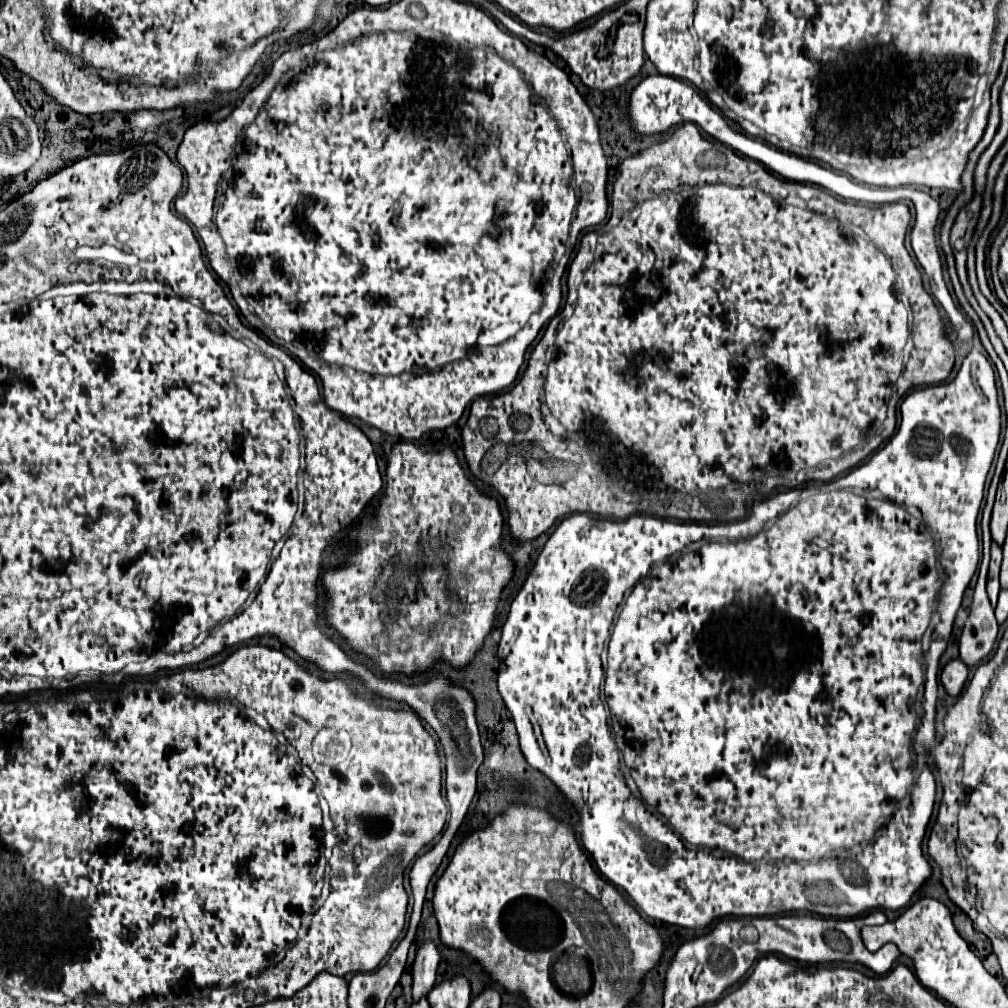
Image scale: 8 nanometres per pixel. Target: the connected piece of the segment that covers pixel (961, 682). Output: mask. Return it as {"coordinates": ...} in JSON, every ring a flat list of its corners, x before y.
{"coordinates":[[951,660,951,662,943,668,943,672,941,672,941,682,943,682,947,694,957,698,957,696,961,694,963,686,965,686,967,676,969,676,969,668,967,668,961,660]]}

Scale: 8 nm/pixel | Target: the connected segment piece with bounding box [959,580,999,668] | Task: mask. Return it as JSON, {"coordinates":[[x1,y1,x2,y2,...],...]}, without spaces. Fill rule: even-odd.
{"coordinates":[[979,580,973,596,969,622,965,622,965,628,959,640,961,660,969,668,979,666,991,654,993,644,997,640,997,632,999,632,999,626,985,592,985,580]]}

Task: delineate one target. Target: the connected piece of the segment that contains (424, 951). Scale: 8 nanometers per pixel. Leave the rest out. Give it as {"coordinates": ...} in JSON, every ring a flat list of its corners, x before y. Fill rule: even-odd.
{"coordinates":[[425,942,417,950,417,958,413,964,413,1000,425,998,431,988,435,986,437,976,437,964,439,964,439,950,433,942]]}

